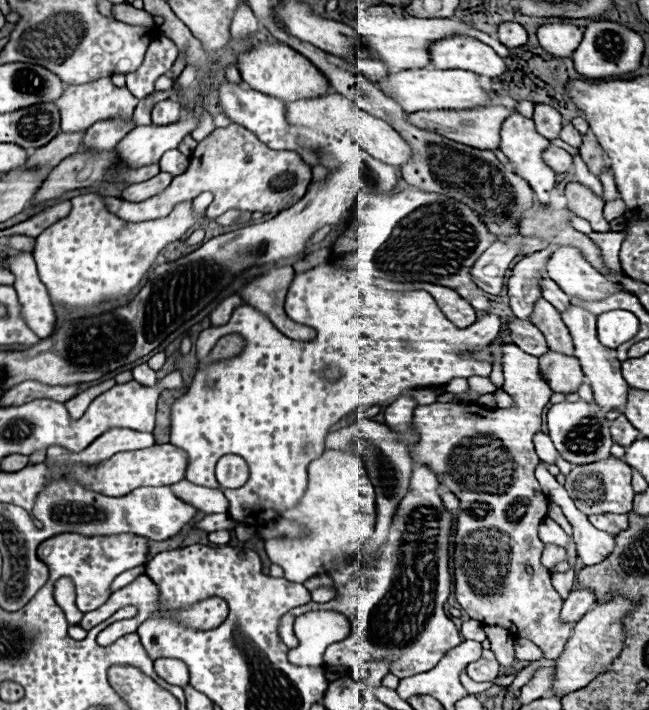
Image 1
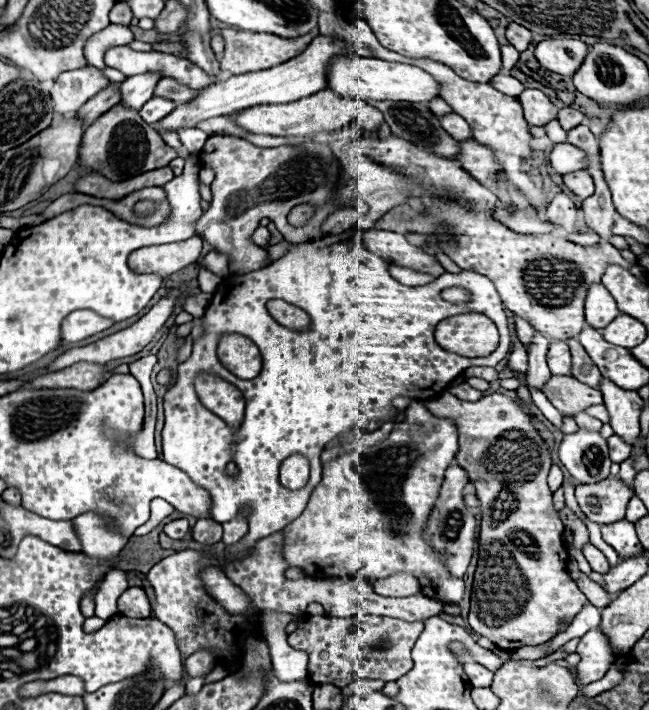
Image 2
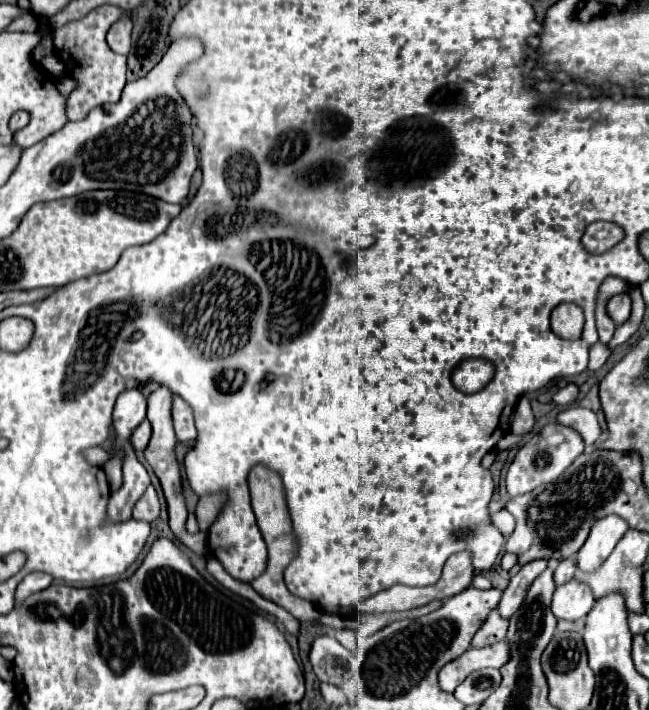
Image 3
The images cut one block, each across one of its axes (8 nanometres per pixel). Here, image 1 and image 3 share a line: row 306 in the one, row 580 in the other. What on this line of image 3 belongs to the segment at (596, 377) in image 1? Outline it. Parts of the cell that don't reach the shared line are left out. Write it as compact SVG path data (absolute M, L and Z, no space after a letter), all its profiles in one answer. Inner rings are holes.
M572 578L568 580L568 584L556 588L552 598L552 612L556 618L562 620L578 620L592 610L594 602L596 598L588 588L588 584Z

